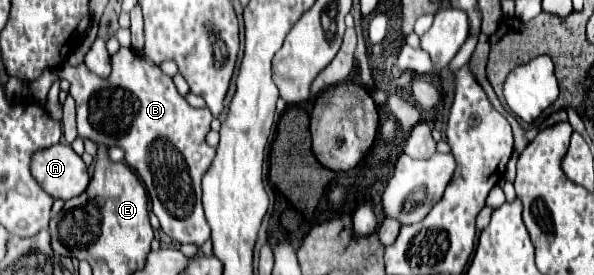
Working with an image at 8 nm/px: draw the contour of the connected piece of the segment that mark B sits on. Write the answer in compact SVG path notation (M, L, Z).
M120 47L114 54L114 66L112 74L108 78L98 78L94 72L86 68L86 64L80 66L58 66L56 74L60 78L66 78L70 82L70 96L76 100L76 122L78 122L78 136L88 138L96 144L118 144L126 152L126 162L132 166L138 176L142 178L152 212L160 220L162 230L172 236L178 242L192 242L198 248L210 240L210 226L204 216L202 208L202 186L200 180L206 172L206 168L214 160L214 148L206 144L206 134L210 130L212 114L208 108L192 108L186 104L186 100L178 94L174 88L174 82L170 76L166 76L160 66L148 64L144 58L134 58L131 47Z

